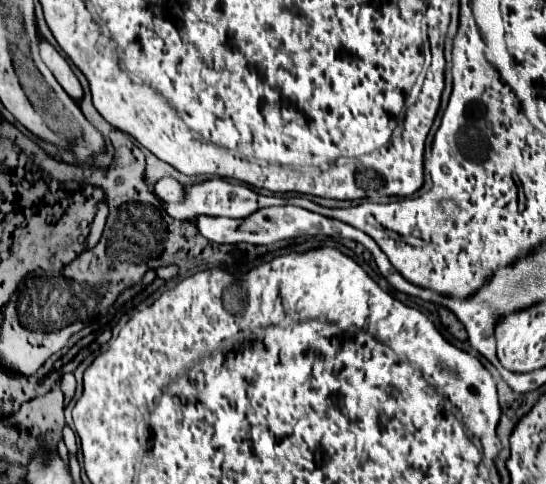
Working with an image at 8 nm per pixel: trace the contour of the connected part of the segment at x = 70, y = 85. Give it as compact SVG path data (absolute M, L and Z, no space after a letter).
M41 39L41 57L45 61L45 65L51 69L51 73L55 75L57 83L67 91L67 93L83 93L83 87L77 79L77 75L71 69L71 63L45 39Z

